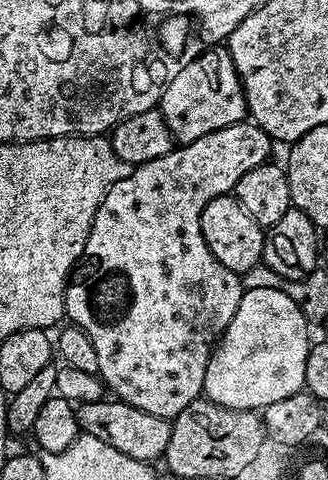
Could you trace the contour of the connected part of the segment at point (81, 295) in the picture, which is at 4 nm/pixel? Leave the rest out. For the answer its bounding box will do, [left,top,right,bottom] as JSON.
[63,121,273,420]

